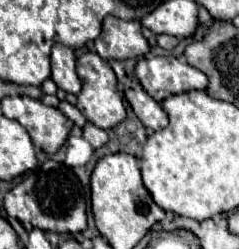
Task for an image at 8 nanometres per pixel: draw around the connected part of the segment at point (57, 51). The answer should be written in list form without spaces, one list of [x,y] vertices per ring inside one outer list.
[[[55,43],[51,49],[51,79],[65,93],[79,93],[81,81],[75,73],[75,53],[71,47]]]

